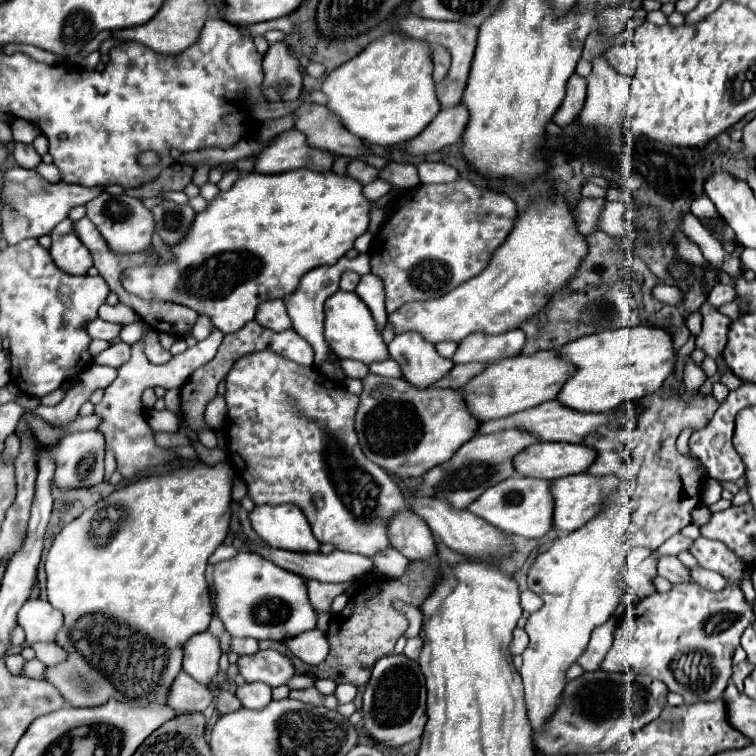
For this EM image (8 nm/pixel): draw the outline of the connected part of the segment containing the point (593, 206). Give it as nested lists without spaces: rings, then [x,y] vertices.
[[[578,198],[578,204],[574,208],[574,216],[576,216],[576,224],[578,224],[578,232],[580,234],[588,234],[592,230],[598,228],[598,214],[602,208],[604,200],[602,198]]]

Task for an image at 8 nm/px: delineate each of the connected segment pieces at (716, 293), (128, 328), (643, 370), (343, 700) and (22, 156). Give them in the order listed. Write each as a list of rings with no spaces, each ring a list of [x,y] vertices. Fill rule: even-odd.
[[[716,284],[716,286],[714,286],[714,290],[712,290],[712,292],[710,292],[710,296],[708,296],[708,302],[710,302],[712,306],[722,306],[722,304],[732,302],[734,298],[736,298],[736,290],[734,290],[734,286]]]
[[[136,320],[132,324],[124,324],[122,332],[120,332],[120,340],[128,342],[128,344],[134,344],[142,336],[142,332],[144,332],[144,324],[140,320]]]
[[[626,326],[626,328],[618,328],[618,330],[598,332],[592,336],[578,338],[578,340],[558,348],[558,352],[564,358],[568,358],[576,368],[574,376],[560,390],[558,400],[564,406],[580,410],[580,412],[608,412],[608,410],[618,408],[624,402],[640,400],[646,394],[654,394],[664,386],[666,378],[676,368],[676,352],[674,352],[672,334],[658,326]]]
[[[338,684],[334,696],[338,698],[340,704],[348,704],[348,702],[352,702],[354,696],[356,696],[356,686],[354,686],[354,684]]]
[[[16,144],[14,146],[14,158],[16,158],[16,162],[22,166],[22,168],[36,168],[40,162],[42,162],[42,158],[40,158],[40,154],[34,150],[34,146],[32,144]]]

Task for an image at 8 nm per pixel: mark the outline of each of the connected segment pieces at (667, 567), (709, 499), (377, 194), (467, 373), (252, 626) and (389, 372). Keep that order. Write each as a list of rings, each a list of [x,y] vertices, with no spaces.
[[[660,556],[658,558],[658,576],[670,580],[670,582],[680,582],[680,580],[690,580],[684,564],[676,556]]]
[[[706,476],[706,484],[704,484],[704,490],[702,490],[702,500],[704,500],[706,504],[714,504],[714,502],[720,500],[720,492],[722,492],[722,490],[724,490],[724,488],[722,488],[720,482],[716,482],[714,478]]]
[[[377,178],[370,184],[364,186],[363,194],[370,201],[376,201],[390,190],[390,184]]]
[[[456,364],[450,374],[446,374],[438,384],[434,384],[434,388],[460,388],[464,386],[468,380],[472,380],[474,376],[478,376],[482,370],[486,370],[488,364]]]
[[[238,552],[234,558],[218,562],[214,566],[214,610],[224,622],[224,628],[232,638],[256,638],[256,640],[286,640],[294,638],[302,632],[314,630],[318,614],[312,608],[306,592],[306,580],[302,576],[294,576],[292,572],[286,572],[284,568],[278,568],[276,564],[270,564],[270,560],[254,554],[254,552]]]
[[[386,358],[382,362],[372,362],[370,366],[370,372],[374,374],[380,374],[380,376],[392,376],[392,378],[402,378],[402,372],[400,372],[400,366],[392,360],[392,358]]]

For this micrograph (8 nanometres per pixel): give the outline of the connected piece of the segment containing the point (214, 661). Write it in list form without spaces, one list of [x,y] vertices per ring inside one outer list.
[[[208,630],[194,634],[183,646],[182,670],[188,672],[200,684],[210,684],[212,676],[218,672],[218,660],[222,656],[220,642]]]

